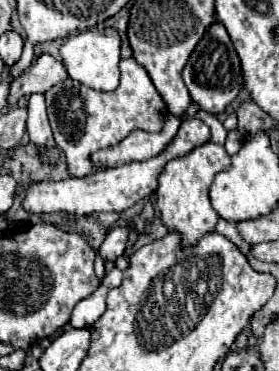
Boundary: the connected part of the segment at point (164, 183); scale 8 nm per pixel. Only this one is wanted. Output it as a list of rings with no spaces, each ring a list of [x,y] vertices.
[[[209,141],[193,149],[189,155],[169,161],[165,165],[165,171],[159,175],[159,187],[155,193],[157,193],[157,207],[161,211],[161,223],[169,231],[181,235],[181,247],[197,245],[203,235],[215,231],[219,215],[209,203],[209,189],[215,175],[225,171],[225,167],[229,167],[229,159],[231,155],[225,151],[223,145],[215,145]]]

